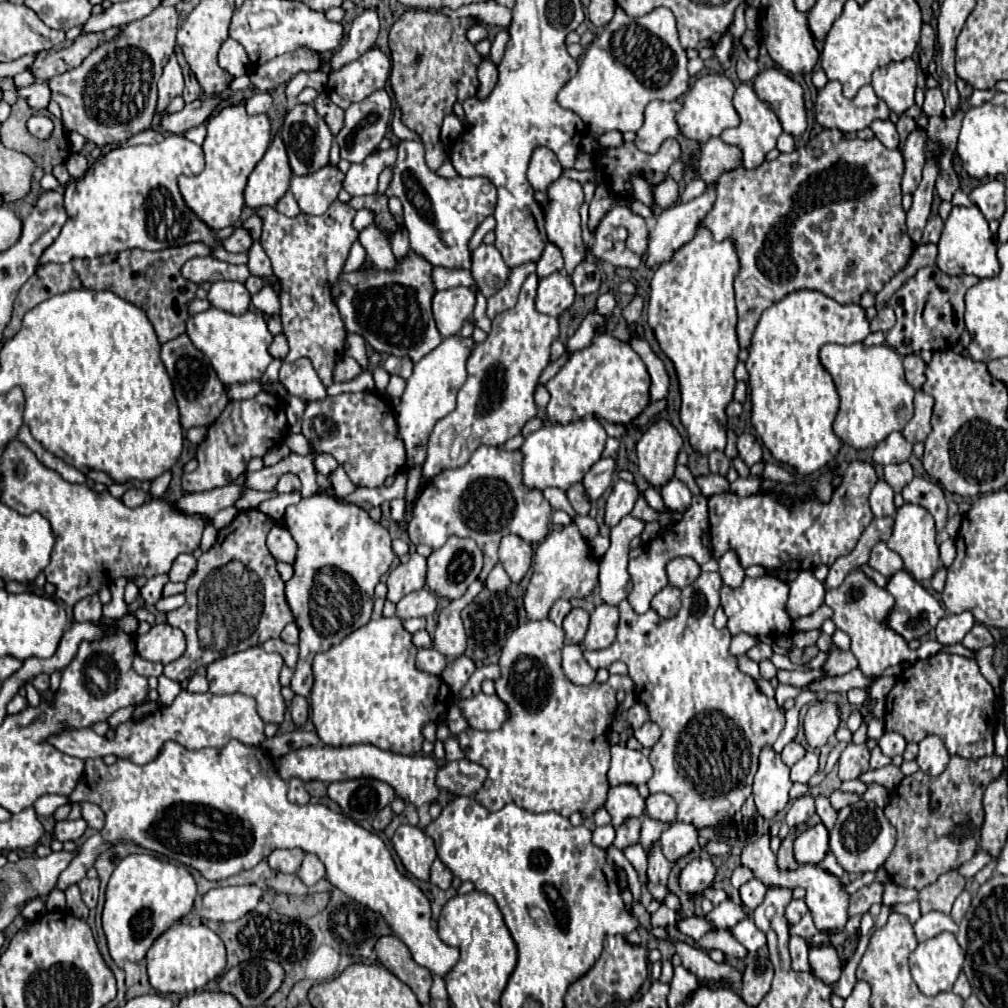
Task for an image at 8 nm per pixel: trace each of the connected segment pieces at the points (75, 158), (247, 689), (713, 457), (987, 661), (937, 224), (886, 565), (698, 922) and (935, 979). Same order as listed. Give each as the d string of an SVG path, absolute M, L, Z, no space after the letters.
M80 153L72 154L66 161L67 170L72 178L80 178L86 173L86 159Z
M250 647L246 651L222 657L214 663L208 665L206 677L210 681L210 693L216 695L228 695L228 693L242 693L248 695L252 699L256 699L256 707L258 707L258 715L262 717L264 723L274 723L280 725L286 713L286 701L280 693L280 669L282 669L284 661L278 653L266 653L262 647Z
M720 451L710 453L708 459L710 459L710 471L712 471L714 475L726 477L726 473L728 473L728 469L730 469L730 459L728 459L724 453L720 453Z
M984 647L980 651L976 651L976 661L980 663L980 669L984 671L984 675L990 679L992 685L998 685L998 675L996 671L992 669L992 653L994 653L994 647Z
M934 215L928 219L926 227L924 227L924 235L922 235L922 243L938 243L940 233L942 233L944 221L940 219L940 215Z
M882 541L874 545L874 549L872 549L872 553L870 553L868 565L870 565L872 569L880 571L884 577L890 577L892 573L904 569L904 563L902 563L900 555L898 555L896 551L888 549L888 545L882 543Z
M684 917L684 919L678 919L674 927L676 927L680 933L690 935L692 939L700 939L700 937L712 927L712 923L702 921L702 919L698 919L698 917Z
M940 933L922 941L910 955L910 973L924 995L952 991L952 985L962 971L964 951L952 933Z

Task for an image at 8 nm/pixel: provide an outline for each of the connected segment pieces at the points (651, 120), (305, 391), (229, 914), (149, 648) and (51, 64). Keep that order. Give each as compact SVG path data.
M650 101L644 111L644 125L636 131L634 145L644 153L658 153L666 139L680 135L674 115L682 109L678 101Z
M298 359L294 363L284 361L280 369L280 383L290 395L300 397L302 401L324 401L324 397L328 397L326 387L318 379L308 359Z
M254 885L210 889L202 897L202 905L196 909L196 915L212 921L236 921L258 905L262 893L264 889Z
M168 623L152 625L146 635L136 637L136 653L146 661L158 661L162 665L176 661L186 649L184 633Z
M86 33L78 39L64 43L58 47L58 51L42 51L36 55L34 65L30 67L32 75L38 81L48 81L60 73L66 73L74 67L78 67L102 41L106 33Z

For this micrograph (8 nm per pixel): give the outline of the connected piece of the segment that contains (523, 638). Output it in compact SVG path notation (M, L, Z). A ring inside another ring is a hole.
M550 619L528 621L520 625L502 647L500 667L502 677L494 683L496 695L508 705L510 719L496 731L478 731L468 727L460 733L460 747L466 753L466 759L482 765L488 771L488 779L482 789L474 795L474 799L484 805L488 811L502 809L506 803L516 803L518 807L544 813L556 811L562 817L570 817L572 813L580 813L582 819L592 819L594 813L604 807L608 793L608 767L610 767L610 749L606 741L608 731L608 715L614 711L614 697L618 689L632 693L636 685L626 675L610 675L610 679L602 685L572 685L566 681L560 669L560 649L564 641L564 629L556 627Z

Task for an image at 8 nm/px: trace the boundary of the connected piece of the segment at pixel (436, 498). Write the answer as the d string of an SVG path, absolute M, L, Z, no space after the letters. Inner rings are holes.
M478 447L464 467L446 469L440 477L428 481L420 493L414 517L408 523L408 535L414 545L424 543L432 549L444 545L450 535L472 537L484 553L482 579L498 563L498 543L504 535L514 533L528 543L540 543L548 533L548 519L552 515L550 503L538 489L522 485L520 451L502 451L498 447Z

